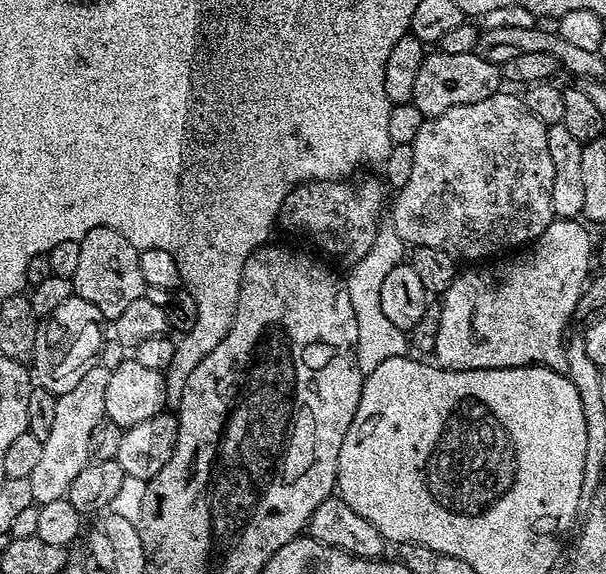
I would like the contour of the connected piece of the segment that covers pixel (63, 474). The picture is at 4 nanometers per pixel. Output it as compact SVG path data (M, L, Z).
M94 365L83 372L72 389L67 389L67 393L56 396L51 431L46 439L41 441L43 454L40 455L40 460L28 477L34 504L40 505L47 501L66 498L71 481L75 481L75 477L91 461L89 457L91 433L95 425L99 425L105 418L108 380L109 370L106 367Z

